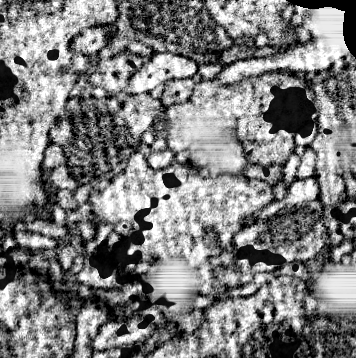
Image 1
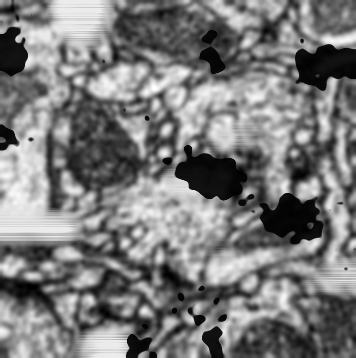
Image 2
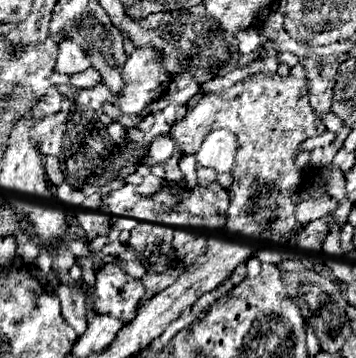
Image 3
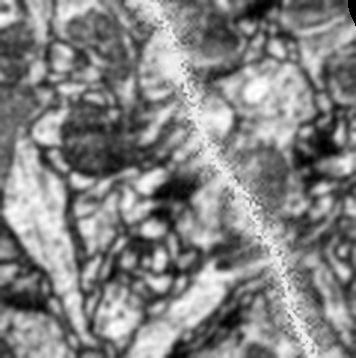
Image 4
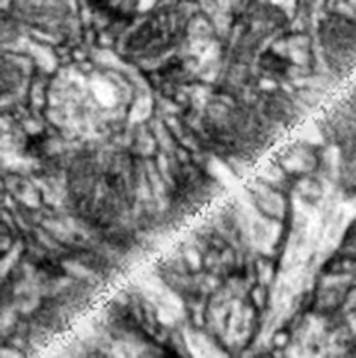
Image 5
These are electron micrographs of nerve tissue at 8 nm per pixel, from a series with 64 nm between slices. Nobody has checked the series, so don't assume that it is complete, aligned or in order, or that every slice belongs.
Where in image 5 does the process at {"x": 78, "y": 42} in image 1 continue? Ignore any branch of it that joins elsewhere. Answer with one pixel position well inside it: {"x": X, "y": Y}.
{"x": 298, "y": 46}

